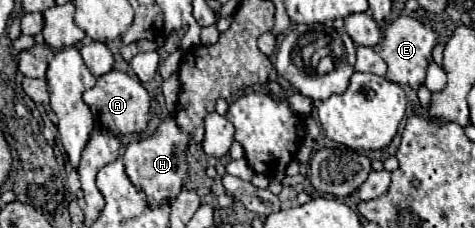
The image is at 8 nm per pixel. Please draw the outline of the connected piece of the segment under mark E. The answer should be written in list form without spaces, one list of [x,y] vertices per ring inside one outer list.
[[[397,18],[385,28],[385,38],[379,42],[373,50],[385,60],[387,74],[385,78],[395,84],[407,84],[413,90],[419,90],[419,86],[425,82],[425,72],[429,64],[433,62],[433,48],[437,46],[437,34],[433,28],[421,24],[413,18]]]

